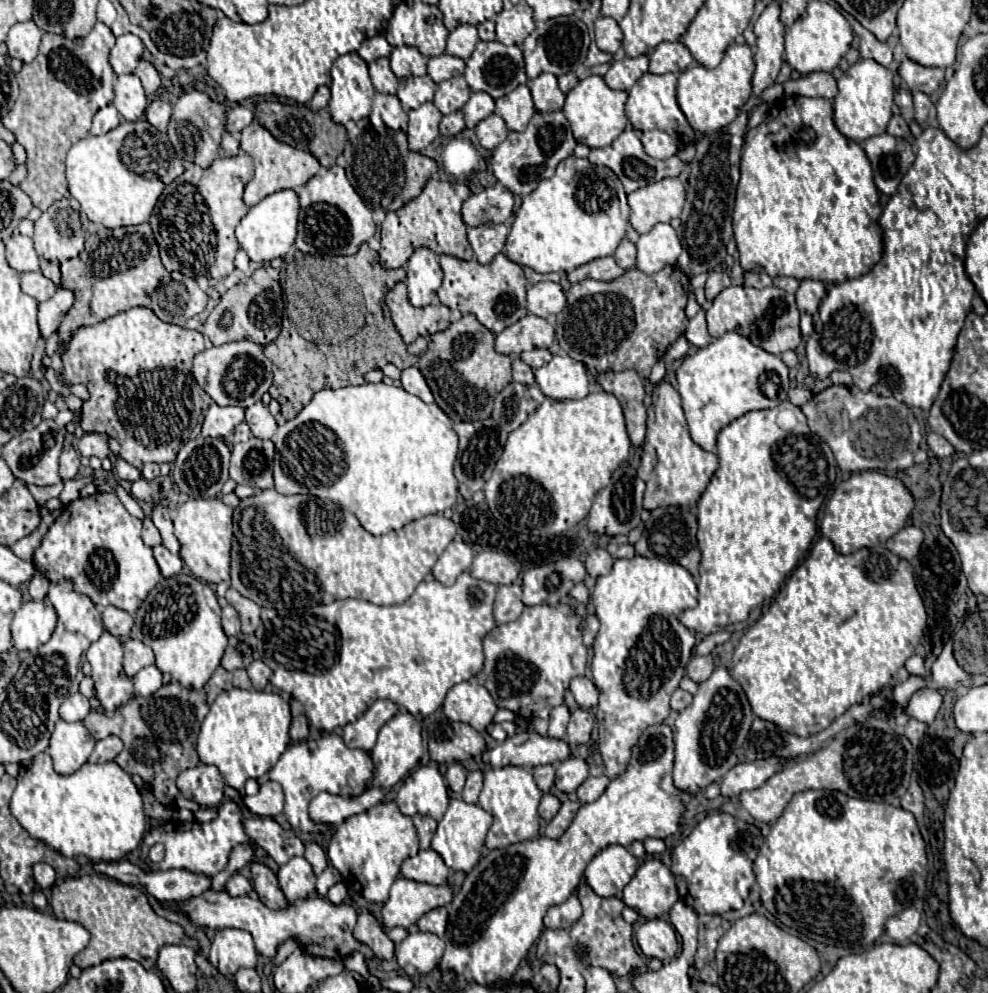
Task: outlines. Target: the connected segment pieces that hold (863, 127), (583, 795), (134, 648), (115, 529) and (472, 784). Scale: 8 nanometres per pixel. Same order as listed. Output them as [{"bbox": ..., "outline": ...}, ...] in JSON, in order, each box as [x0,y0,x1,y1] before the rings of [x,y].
[{"bbox":[833,59,893,141],"outline":[[[861,59],[849,67],[849,71],[839,79],[839,93],[833,99],[835,125],[851,141],[865,141],[869,137],[885,133],[885,127],[893,115],[893,73],[873,59]]]},{"bbox":[577,775,609,803],"outline":[[[603,775],[603,777],[587,777],[583,781],[583,785],[577,789],[577,797],[581,803],[591,803],[595,799],[599,799],[599,795],[603,795],[603,791],[607,789],[607,783],[609,783],[609,777]]]},{"bbox":[123,639,155,677],"outline":[[[129,639],[129,641],[125,641],[125,643],[123,643],[123,649],[125,649],[123,667],[125,667],[125,673],[127,673],[129,677],[133,677],[139,669],[143,669],[143,667],[155,663],[155,655],[153,655],[151,647],[147,647],[145,643],[141,643],[139,639]]]},{"bbox":[35,493,161,615],"outline":[[[95,493],[69,503],[63,509],[61,517],[49,527],[47,535],[43,537],[43,543],[35,553],[35,567],[49,581],[71,579],[75,583],[75,589],[89,595],[97,607],[113,605],[127,611],[129,615],[139,609],[143,599],[161,579],[151,549],[141,541],[141,519],[129,515],[115,493]]]},{"bbox":[461,771,483,803],"outline":[[[473,771],[467,775],[467,783],[465,783],[465,789],[461,793],[463,801],[467,803],[477,803],[477,797],[481,793],[481,787],[483,787],[483,773],[481,771]]]}]

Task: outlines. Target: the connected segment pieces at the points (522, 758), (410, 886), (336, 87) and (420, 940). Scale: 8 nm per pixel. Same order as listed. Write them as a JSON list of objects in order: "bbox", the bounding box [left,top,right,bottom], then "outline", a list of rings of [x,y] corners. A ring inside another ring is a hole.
[{"bbox":[482,731,571,769],"outline":[[[519,731],[511,739],[505,739],[503,745],[486,750],[482,759],[493,768],[519,765],[531,769],[537,765],[563,761],[571,753],[571,747],[561,739],[541,737],[533,731]]]},{"bbox":[381,877,453,927],"outline":[[[399,877],[393,887],[387,903],[381,909],[385,927],[411,927],[419,921],[421,915],[435,907],[443,907],[453,899],[453,885],[429,885],[417,883],[405,877]]]},{"bbox":[329,53,375,125],"outline":[[[347,53],[341,55],[333,67],[331,67],[331,101],[329,101],[329,111],[335,123],[345,125],[347,121],[359,121],[371,113],[371,99],[375,95],[375,87],[369,79],[367,63],[357,55],[357,53]]]},{"bbox":[395,931,445,977],"outline":[[[415,931],[409,933],[405,941],[395,951],[399,967],[409,975],[409,977],[421,977],[431,973],[441,955],[445,951],[445,941],[439,939],[437,935]]]}]

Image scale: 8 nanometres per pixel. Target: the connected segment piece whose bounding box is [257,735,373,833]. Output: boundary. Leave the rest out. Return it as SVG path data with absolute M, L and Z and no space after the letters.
M327 735L321 739L305 739L299 743L291 743L289 749L281 755L277 765L259 778L259 785L271 780L277 781L285 791L285 815L291 827L301 829L303 833L319 833L325 831L325 825L317 825L309 819L307 805L315 793L339 793L339 795L359 795L371 783L373 763L371 755L363 749L349 749L339 735Z

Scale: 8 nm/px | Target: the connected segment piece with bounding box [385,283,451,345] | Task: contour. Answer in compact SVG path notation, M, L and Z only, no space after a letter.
M397 283L385 297L385 303L389 305L393 323L397 331L401 333L403 341L409 345L417 337L433 335L437 331L443 331L449 327L449 315L451 311L445 305L431 305L425 309L417 309L407 299L407 287L405 283Z

